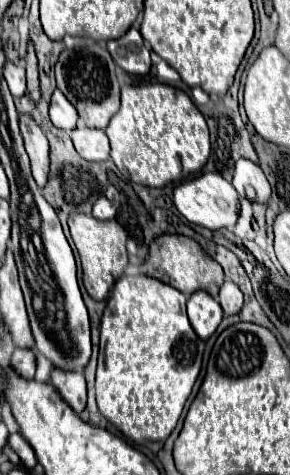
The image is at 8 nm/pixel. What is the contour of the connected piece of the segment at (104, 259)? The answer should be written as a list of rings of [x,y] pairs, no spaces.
[[[69,214],[69,230],[71,238],[79,250],[81,270],[83,270],[83,286],[93,300],[105,300],[111,292],[115,280],[123,274],[127,266],[127,250],[125,240],[127,232],[117,220],[97,220],[87,214]]]

